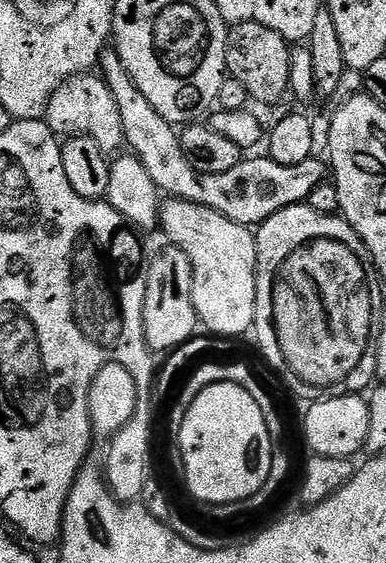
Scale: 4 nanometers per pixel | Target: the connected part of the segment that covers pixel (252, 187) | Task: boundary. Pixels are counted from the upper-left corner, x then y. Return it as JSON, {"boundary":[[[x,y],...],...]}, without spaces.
{"boundary":[[[113,49],[104,50],[99,57],[98,70],[101,78],[107,82],[109,93],[113,93],[113,102],[121,113],[121,129],[123,142],[129,148],[130,154],[135,155],[145,165],[149,177],[153,177],[153,185],[157,185],[164,196],[172,199],[184,199],[202,207],[213,209],[229,221],[239,223],[242,227],[254,228],[261,225],[273,213],[286,207],[297,207],[306,204],[309,193],[317,185],[328,178],[329,167],[319,157],[301,161],[301,165],[286,167],[277,165],[270,157],[263,159],[240,158],[233,169],[225,169],[225,173],[209,173],[203,175],[189,165],[189,157],[179,144],[180,132],[133,85],[133,77],[129,77],[129,69],[125,69],[125,61]]]}

